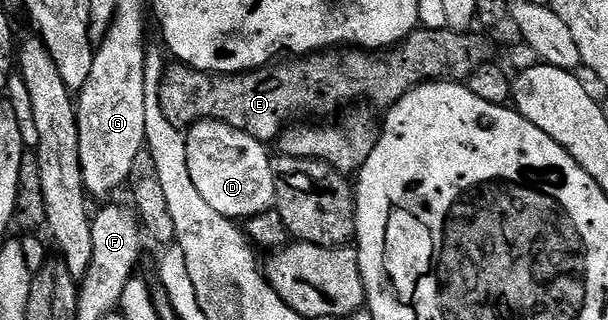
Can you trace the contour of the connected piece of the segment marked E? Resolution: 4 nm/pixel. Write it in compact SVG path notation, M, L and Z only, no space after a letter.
M419 28L417 30L413 30L410 33L410 35L406 38L405 42L400 42L396 46L387 46L386 49L384 49L384 50L363 50L361 48L331 48L329 50L324 50L321 52L315 52L315 53L308 54L305 56L290 56L290 57L287 57L285 60L275 60L275 61L271 62L270 65L268 65L268 66L259 66L258 69L256 69L256 70L245 70L245 72L243 74L205 74L203 72L203 70L191 70L189 66L184 66L181 64L170 64L170 65L167 65L166 71L162 73L162 83L160 84L160 92L158 93L158 95L160 96L160 108L164 112L164 116L168 116L168 120L172 120L172 124L176 127L179 127L179 128L189 128L189 127L197 124L197 122L208 122L208 121L223 122L224 124L228 124L232 128L236 128L240 132L244 132L248 136L252 136L258 142L261 142L263 144L270 144L270 143L273 143L275 141L275 139L277 139L279 137L279 135L281 135L284 127L287 124L293 123L295 121L295 119L293 120L293 118L296 117L297 114L306 114L309 112L309 110L311 110L311 112L314 113L316 117L318 117L315 119L326 120L326 119L329 119L329 118L326 118L329 116L329 114L336 113L337 110L341 108L341 106L347 105L346 107L349 107L351 104L354 104L354 103L349 104L349 102L354 102L357 100L357 98L367 98L367 100L371 102L371 104L369 103L369 105L371 107L382 106L381 108L389 108L389 107L395 106L395 104L397 104L397 102L399 102L400 99L402 99L402 97L404 97L404 95L406 95L406 93L408 93L409 90L416 89L416 87L421 86L423 82L441 82L441 81L443 81L443 82L465 83L467 81L467 79L469 79L470 74L472 72L476 72L476 68L480 68L483 64L485 64L485 62L489 62L489 61L491 61L491 59L493 59L495 57L495 55L494 55L494 51L496 51L495 47L492 45L491 41L486 37L486 35L482 32L477 32L477 34L474 34L474 33L475 32L463 32L460 30L452 30L449 28L444 29L444 30L428 30L425 28Z

